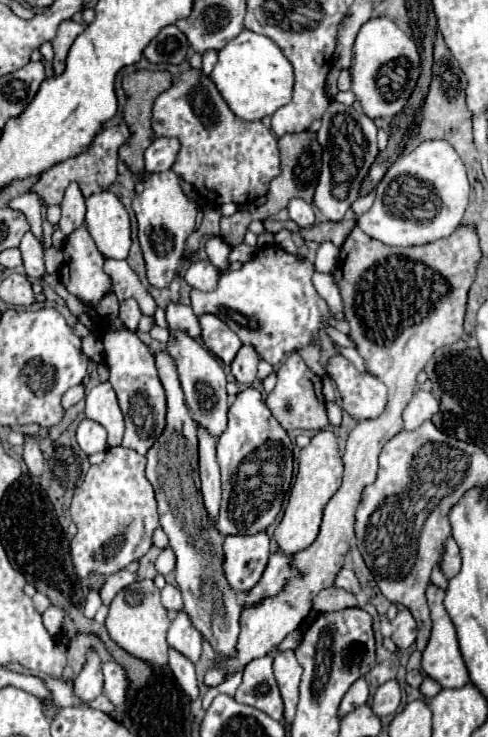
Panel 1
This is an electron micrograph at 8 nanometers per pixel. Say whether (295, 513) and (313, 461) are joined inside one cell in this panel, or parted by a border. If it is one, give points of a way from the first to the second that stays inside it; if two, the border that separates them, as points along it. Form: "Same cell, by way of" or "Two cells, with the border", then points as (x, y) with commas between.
Same cell, by way of (310, 489)

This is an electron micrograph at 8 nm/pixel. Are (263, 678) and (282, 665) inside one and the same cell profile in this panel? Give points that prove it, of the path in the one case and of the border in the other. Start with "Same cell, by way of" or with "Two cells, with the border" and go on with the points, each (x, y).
Two cells, with the border (271, 655), (273, 658), (273, 673), (275, 679), (277, 680), (278, 688), (280, 691)

